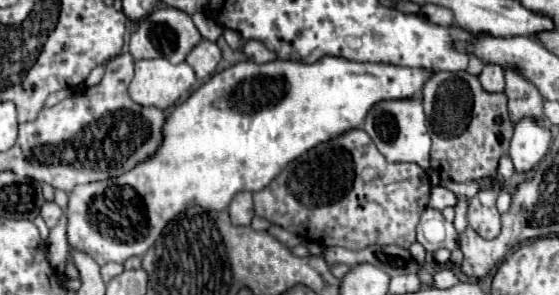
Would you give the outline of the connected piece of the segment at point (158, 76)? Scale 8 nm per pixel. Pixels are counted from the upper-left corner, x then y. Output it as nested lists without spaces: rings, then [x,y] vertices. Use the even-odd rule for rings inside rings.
[[[143,59],[135,63],[129,97],[143,107],[167,109],[195,83],[195,71],[187,63],[173,65],[167,59]]]

